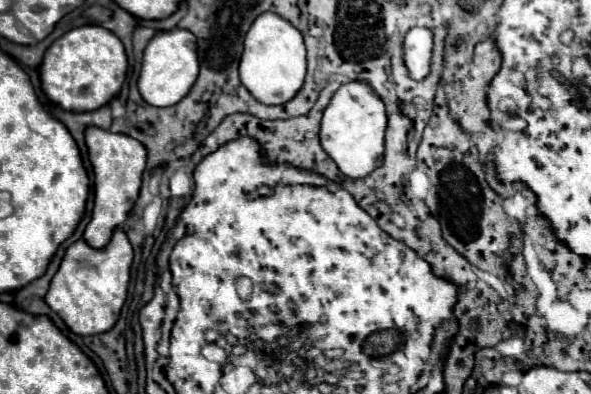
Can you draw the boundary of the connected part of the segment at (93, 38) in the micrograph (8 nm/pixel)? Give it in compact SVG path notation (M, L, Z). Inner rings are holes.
M83 25L59 37L43 57L39 67L43 93L65 111L95 111L107 105L119 91L127 73L123 43L105 27Z

